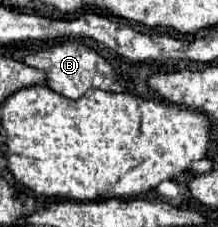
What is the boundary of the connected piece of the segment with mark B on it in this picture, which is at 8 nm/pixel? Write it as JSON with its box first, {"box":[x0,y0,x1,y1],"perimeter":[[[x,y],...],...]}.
{"box":[23,41,117,99],"perimeter":[[[63,41],[55,47],[41,49],[37,53],[29,53],[23,59],[23,63],[45,71],[47,87],[53,89],[55,93],[67,97],[67,99],[77,99],[77,97],[85,95],[89,89],[109,91],[109,85],[115,83],[115,79],[117,79],[117,73],[109,65],[109,61],[105,61],[99,53],[95,53],[93,49],[89,49],[89,47],[85,47],[83,43],[77,43],[77,41]]]}

